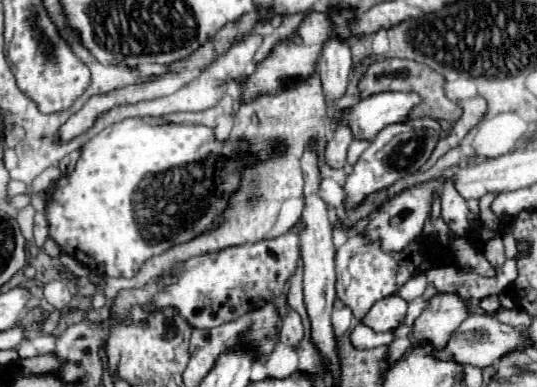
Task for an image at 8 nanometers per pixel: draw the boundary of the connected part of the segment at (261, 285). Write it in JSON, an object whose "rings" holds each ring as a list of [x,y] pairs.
{"rings":[[[289,231],[275,239],[225,247],[213,255],[205,255],[191,265],[177,283],[155,295],[155,307],[175,307],[191,327],[217,327],[253,311],[281,295],[281,285],[295,273],[301,253],[299,231]]]}

